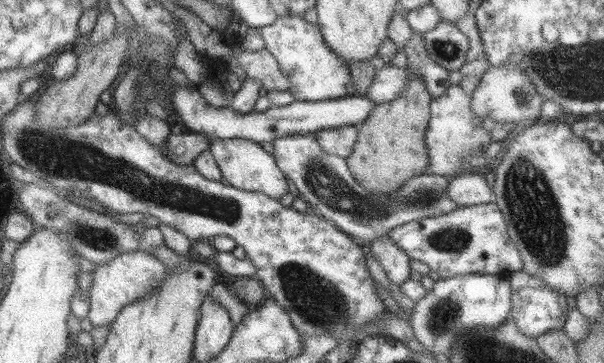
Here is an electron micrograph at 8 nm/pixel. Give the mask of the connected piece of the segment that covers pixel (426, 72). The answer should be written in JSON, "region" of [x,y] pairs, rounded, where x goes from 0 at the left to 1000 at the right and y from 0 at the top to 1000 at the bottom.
{"region":[[[685,88],[664,138],[671,143],[679,196],[699,223],[714,270],[733,264],[743,245],[743,193],[724,179],[707,146],[699,94]]]}

